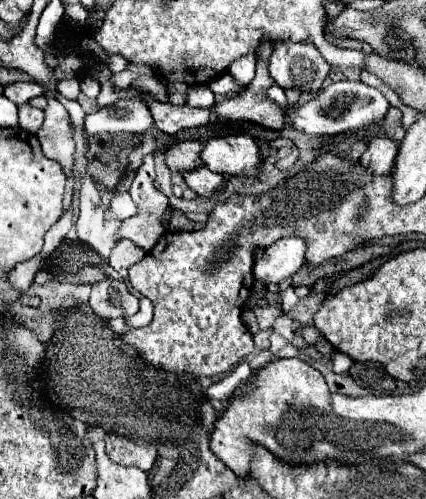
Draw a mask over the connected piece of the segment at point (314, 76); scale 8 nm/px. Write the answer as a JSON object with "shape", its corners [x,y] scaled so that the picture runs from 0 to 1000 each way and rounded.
{"shape":[[[643,84],[643,108],[634,116],[634,152],[667,180],[700,180],[746,188],[756,164],[775,148],[779,132],[751,112],[751,104],[723,84]]]}

